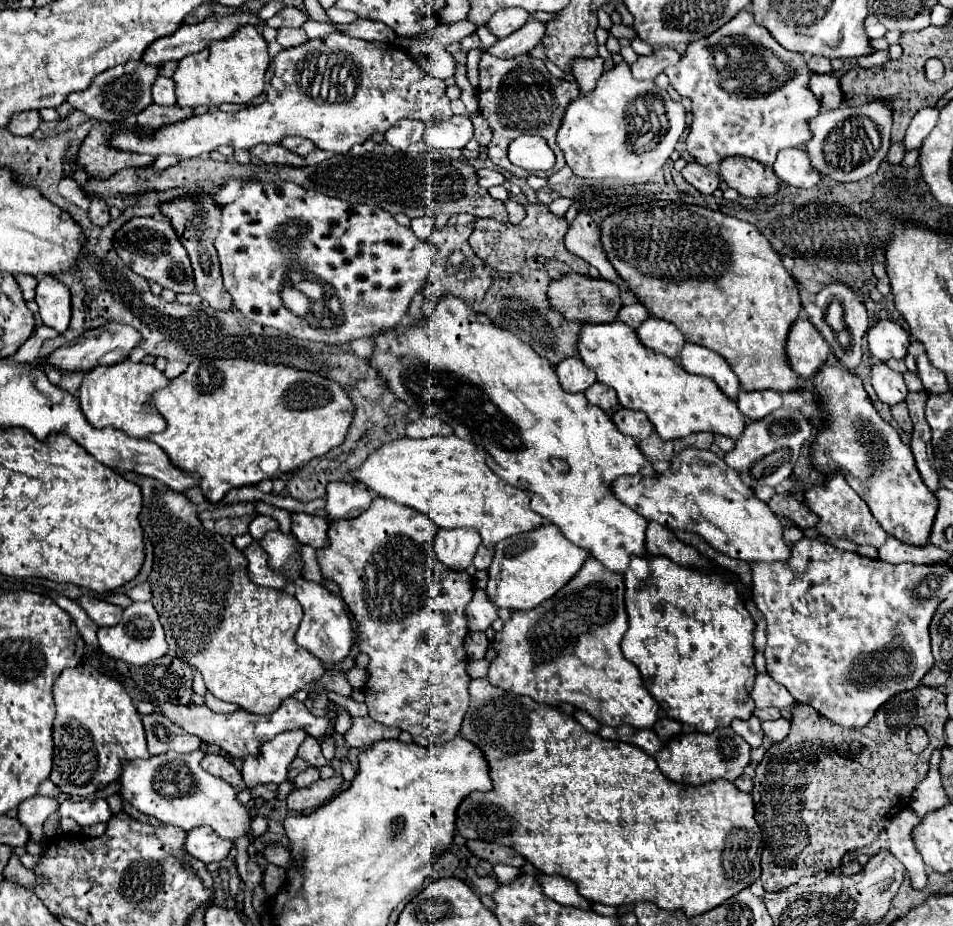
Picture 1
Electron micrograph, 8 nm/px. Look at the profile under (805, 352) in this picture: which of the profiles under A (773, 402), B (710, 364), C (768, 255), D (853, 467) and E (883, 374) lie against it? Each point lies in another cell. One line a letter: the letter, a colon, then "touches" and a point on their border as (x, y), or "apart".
A: apart
B: apart
C: touches (788, 355)
D: touches (820, 370)
E: apart

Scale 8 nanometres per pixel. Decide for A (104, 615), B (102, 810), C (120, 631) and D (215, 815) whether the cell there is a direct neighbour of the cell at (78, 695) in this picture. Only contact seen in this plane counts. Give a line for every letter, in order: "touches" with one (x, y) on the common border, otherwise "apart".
A: apart
B: touches (79, 798)
C: apart
D: touches (131, 760)

